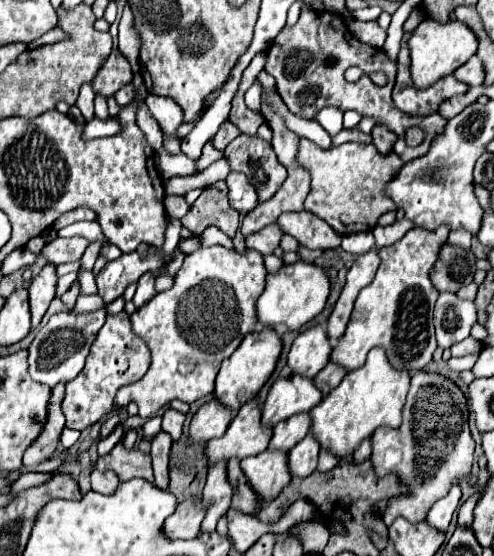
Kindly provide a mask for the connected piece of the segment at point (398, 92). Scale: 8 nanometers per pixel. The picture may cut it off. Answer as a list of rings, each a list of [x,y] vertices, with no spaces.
[[[407,33],[403,35],[403,43],[401,43],[401,53],[399,53],[399,61],[397,61],[397,79],[395,79],[395,87],[393,87],[393,101],[395,105],[409,115],[431,115],[435,111],[439,111],[439,105],[455,95],[463,95],[467,93],[467,85],[457,81],[453,75],[437,81],[435,85],[427,87],[427,89],[415,89],[411,75],[409,75],[409,51],[407,51]]]

